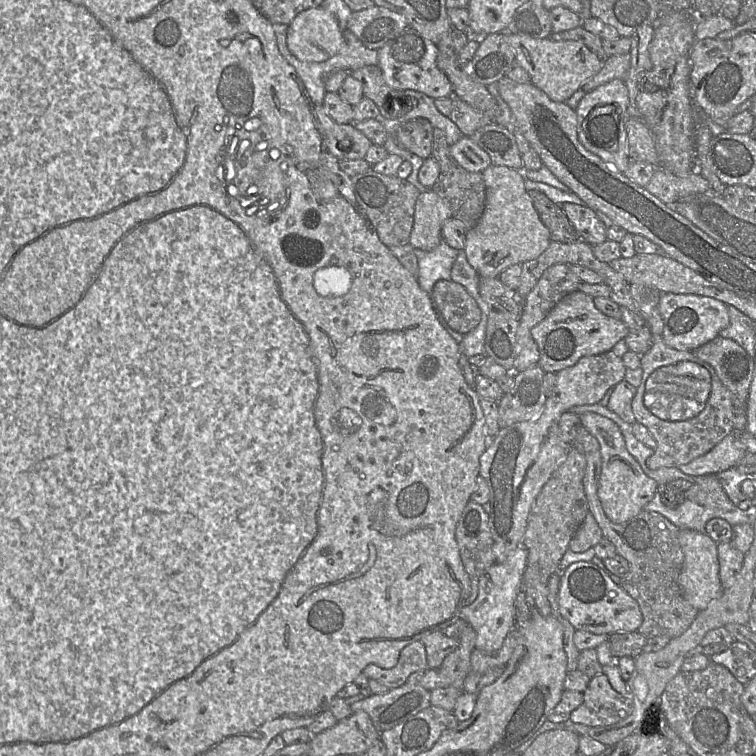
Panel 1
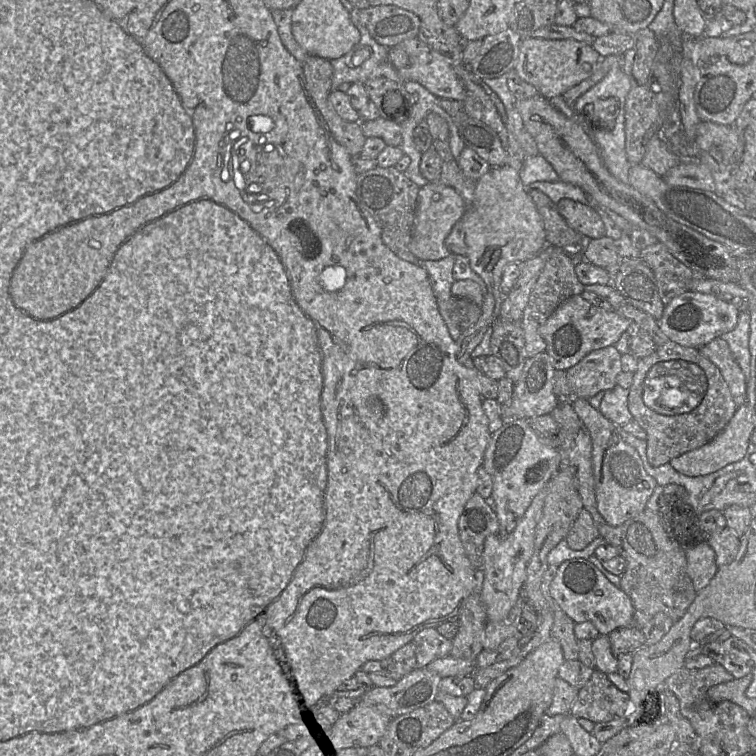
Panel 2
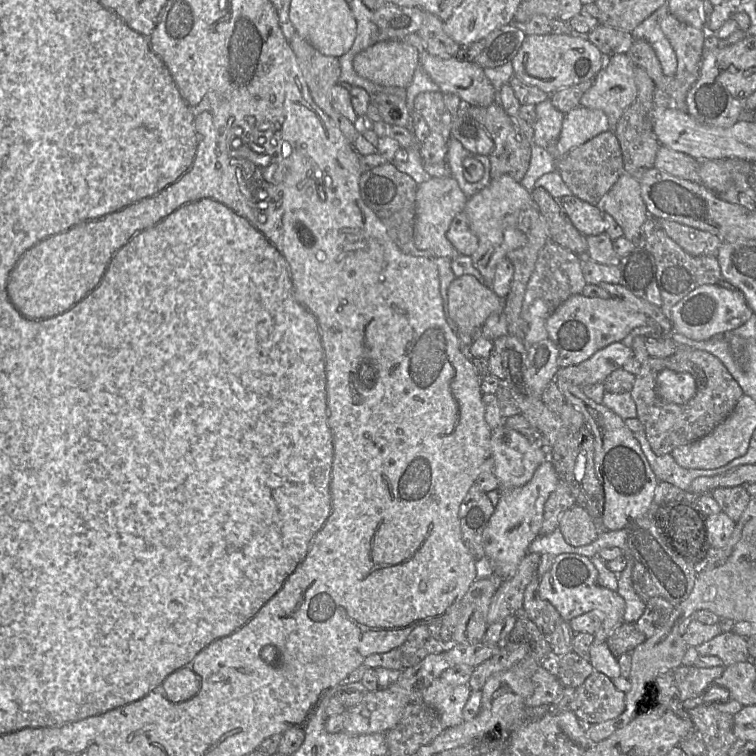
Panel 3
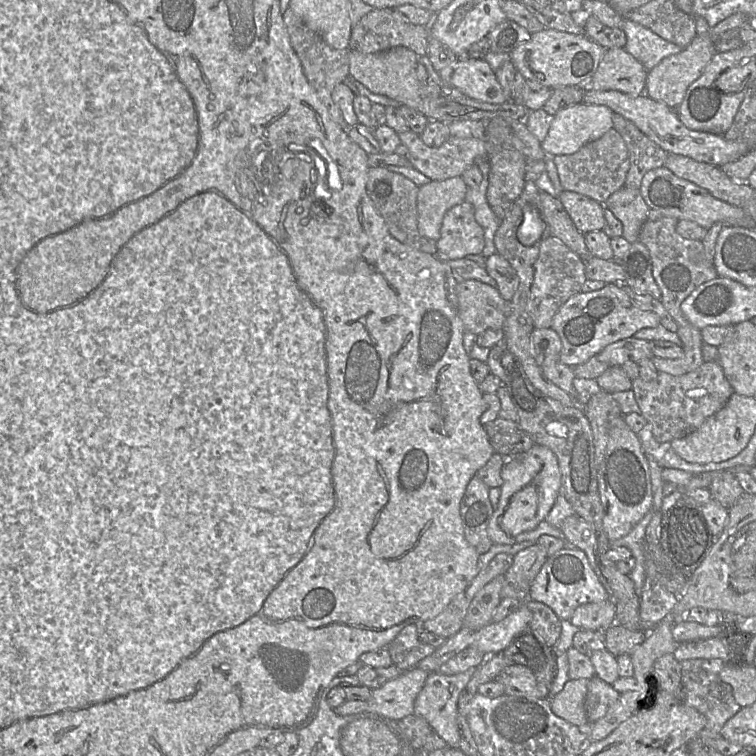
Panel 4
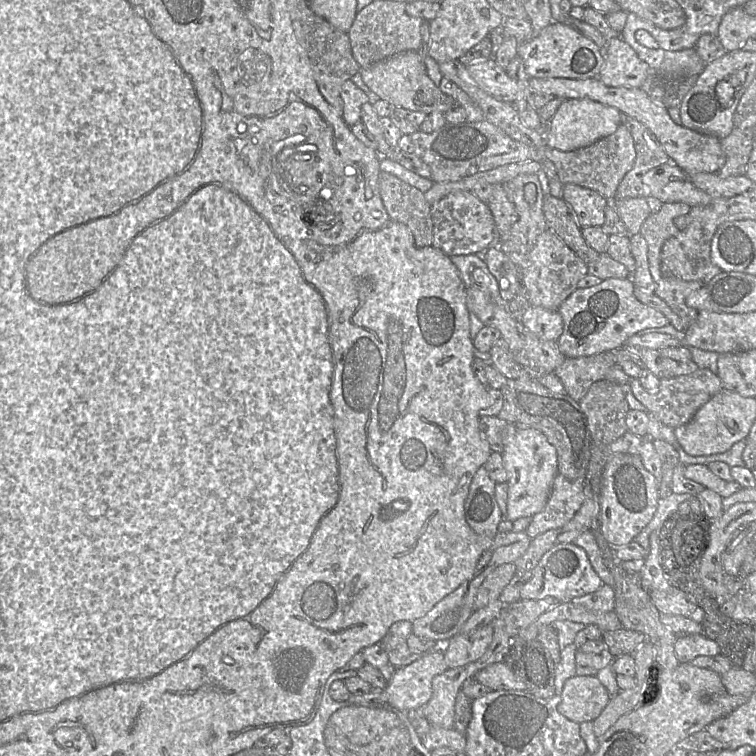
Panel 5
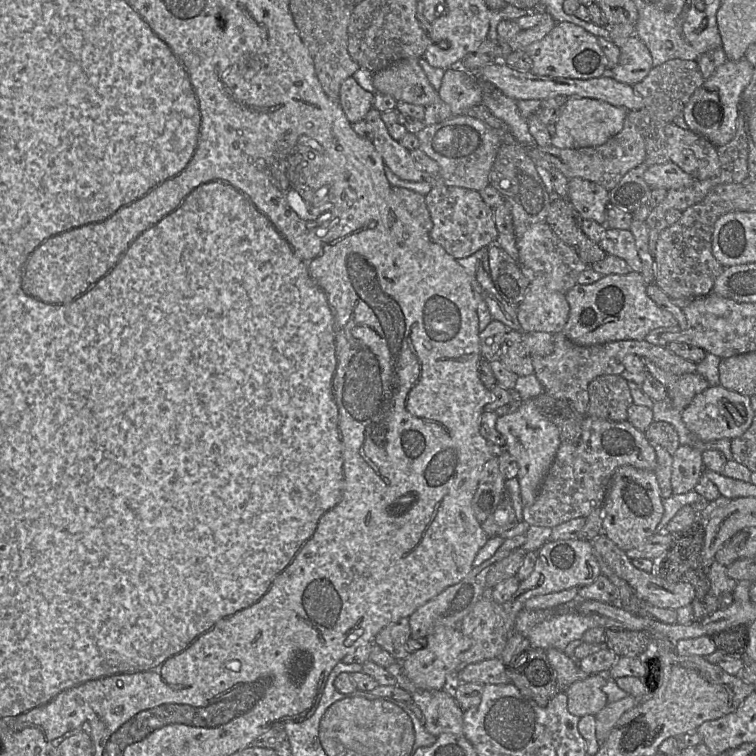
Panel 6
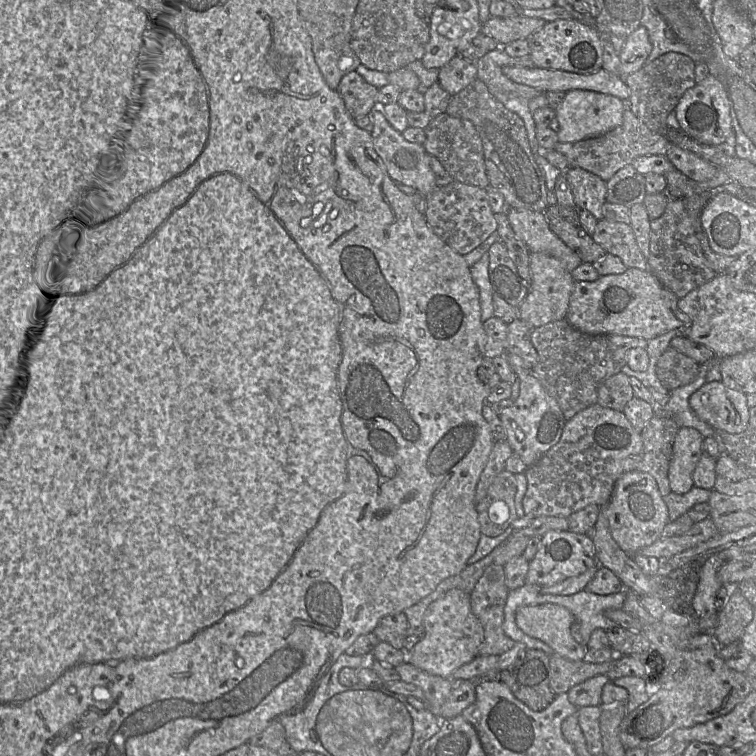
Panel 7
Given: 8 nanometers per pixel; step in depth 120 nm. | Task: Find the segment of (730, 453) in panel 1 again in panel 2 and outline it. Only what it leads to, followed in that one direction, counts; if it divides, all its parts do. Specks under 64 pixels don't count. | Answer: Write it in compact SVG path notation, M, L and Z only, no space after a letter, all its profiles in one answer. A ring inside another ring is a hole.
M746 403L739 406L726 427L711 441L695 450L686 452L679 457L670 460L671 466L678 472L694 477L707 475L737 461L743 459L746 454L750 437L755 430L751 421L751 414Z

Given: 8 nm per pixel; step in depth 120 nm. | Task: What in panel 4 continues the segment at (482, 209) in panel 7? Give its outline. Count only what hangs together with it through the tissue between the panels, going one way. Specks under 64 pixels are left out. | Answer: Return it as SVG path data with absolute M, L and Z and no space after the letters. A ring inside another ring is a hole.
M463 201L445 213L440 229L440 237L436 241L438 257L445 261L465 258L468 255L481 254L484 246L484 230L477 223L474 208L470 203Z

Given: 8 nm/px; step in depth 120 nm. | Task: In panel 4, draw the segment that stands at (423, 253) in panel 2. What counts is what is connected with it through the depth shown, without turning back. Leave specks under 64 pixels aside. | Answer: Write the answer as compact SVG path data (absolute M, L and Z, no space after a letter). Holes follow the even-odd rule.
M462 176L430 181L420 186L417 197L418 230L437 241L445 213L465 201L467 185Z

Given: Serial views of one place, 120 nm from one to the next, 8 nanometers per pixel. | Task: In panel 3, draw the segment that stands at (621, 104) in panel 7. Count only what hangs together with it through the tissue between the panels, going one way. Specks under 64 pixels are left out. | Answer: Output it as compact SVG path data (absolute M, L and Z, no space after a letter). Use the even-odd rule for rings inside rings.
M579 105L564 115L560 135L555 143L559 155L586 143L610 129L605 113Z

